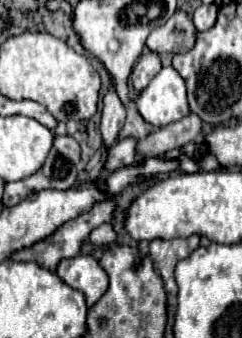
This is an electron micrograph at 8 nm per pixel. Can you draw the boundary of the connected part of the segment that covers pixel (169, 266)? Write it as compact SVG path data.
M191 235L187 239L171 239L171 241L155 239L149 243L149 255L151 255L151 259L163 279L165 291L169 295L177 295L177 283L173 277L177 261L189 257L189 253L195 251L197 247L199 247L199 235Z

